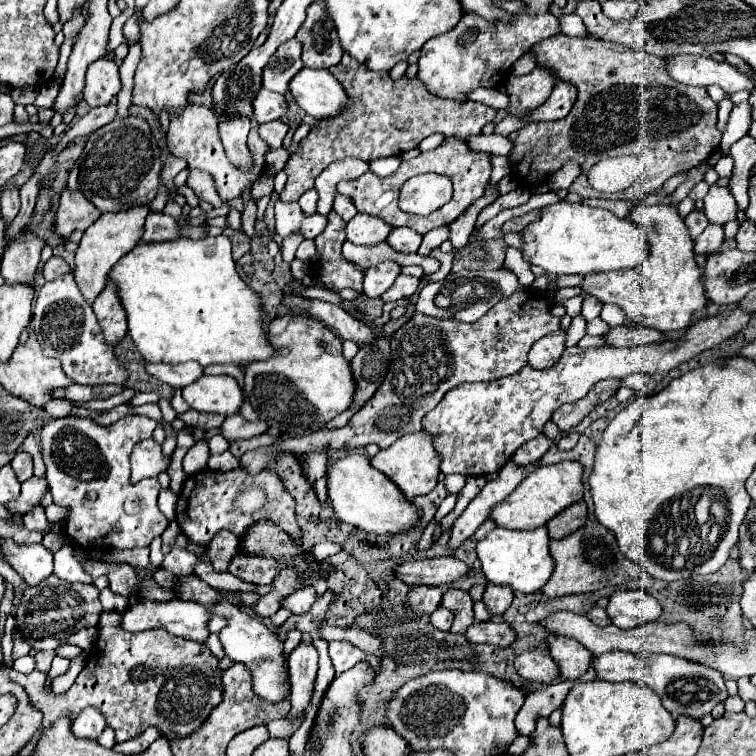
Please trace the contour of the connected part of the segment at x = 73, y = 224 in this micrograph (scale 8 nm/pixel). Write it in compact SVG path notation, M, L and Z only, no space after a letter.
M68 188L60 196L60 208L56 216L56 234L68 238L74 230L86 230L100 218L98 208L94 208L80 190L70 192Z

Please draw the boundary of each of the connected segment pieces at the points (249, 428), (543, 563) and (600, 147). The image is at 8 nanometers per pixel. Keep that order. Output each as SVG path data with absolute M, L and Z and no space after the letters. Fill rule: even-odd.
M236 414L236 416L230 416L224 420L224 424L220 426L220 432L226 440L234 442L234 440L246 440L246 438L252 438L252 436L258 436L258 434L264 434L268 430L268 426L262 422L262 420L256 420L256 422L246 422L242 418L242 414Z
M540 526L530 532L494 528L484 540L476 546L478 558L482 562L482 572L492 584L506 584L514 592L540 592L548 582L554 570L554 558L550 556L550 538L546 526Z
M558 34L558 36L538 42L532 50L536 52L536 60L540 66L554 70L558 80L574 84L578 90L578 100L566 118L554 120L554 122L532 122L510 134L508 140L514 142L508 154L512 170L534 170L536 174L556 174L562 168L562 164L576 162L582 168L582 198L584 200L586 198L642 200L648 192L658 190L670 176L696 166L718 148L718 142L722 136L722 132L716 130L718 106L708 96L706 88L684 86L684 84L678 84L676 80L670 80L670 74L666 72L666 60L658 56L650 56L646 52L634 52L630 48L622 48L620 44L598 40L592 36L570 38L564 34ZM646 150L650 150L650 164L652 164L650 176L640 176L632 186L616 194L604 194L590 186L586 174L596 162L604 158L626 156L618 152L632 152L634 156L638 156Z

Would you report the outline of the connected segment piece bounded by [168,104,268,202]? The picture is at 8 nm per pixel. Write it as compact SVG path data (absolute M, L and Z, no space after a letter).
M188 104L182 110L182 116L174 116L174 120L170 120L170 146L168 150L178 156L184 158L188 162L188 168L198 168L202 172L208 172L214 178L218 196L224 202L230 202L232 198L240 196L242 190L246 190L248 186L252 186L252 182L256 180L256 176L264 170L264 152L268 150L268 144L258 136L258 124L252 124L252 132L250 132L250 152L254 156L254 168L250 172L242 172L240 168L232 166L224 154L220 136L218 136L218 122L216 122L216 114L200 104Z

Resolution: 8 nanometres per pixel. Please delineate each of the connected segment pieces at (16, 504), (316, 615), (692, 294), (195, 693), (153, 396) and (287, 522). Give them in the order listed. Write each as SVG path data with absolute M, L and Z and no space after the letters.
M32 476L30 480L22 482L22 492L20 492L20 498L14 500L14 502L8 502L6 508L10 512L20 512L20 514L26 514L30 512L30 508L38 506L42 496L48 492L48 484L44 478L38 478L38 476Z
M324 592L322 596L316 598L314 606L310 608L308 614L300 614L300 616L290 616L282 626L278 626L276 630L276 636L280 640L286 640L286 634L290 630L300 630L300 632L308 632L308 634L316 634L322 620L324 620L324 612L328 608L328 604L332 602L332 594L330 592Z
M638 204L632 208L630 216L646 232L650 242L650 256L630 270L590 274L582 282L582 290L596 296L600 302L618 304L624 310L626 320L640 326L654 328L662 334L684 330L692 324L694 312L706 310L708 306L708 296L702 284L702 270L694 260L694 242L690 240L688 226L678 216L676 206Z
M104 609L100 616L100 636L86 660L88 666L78 674L68 692L54 694L52 688L46 690L48 676L40 670L20 674L10 668L8 678L24 686L30 702L44 712L44 730L60 716L70 716L70 720L76 720L78 712L88 706L94 706L104 714L106 724L114 728L118 736L116 742L136 738L148 726L156 726L168 740L178 736L182 738L196 730L208 718L212 706L222 700L222 672L218 672L218 658L208 650L206 644L176 638L162 628L132 634L120 630L116 626L118 622L120 614Z
M138 392L138 394L130 400L130 404L132 404L132 406L142 406L142 404L158 404L158 400L160 400L160 394L156 394L156 392Z
M242 466L228 472L202 470L188 476L176 502L176 520L182 534L196 546L206 546L220 530L230 530L232 534L242 538L258 520L274 522L290 536L294 544L302 544L302 530L296 520L294 498L286 494L286 488L282 488L282 480L278 480L278 476L270 472L270 468L264 468L256 476L246 472L246 468Z

